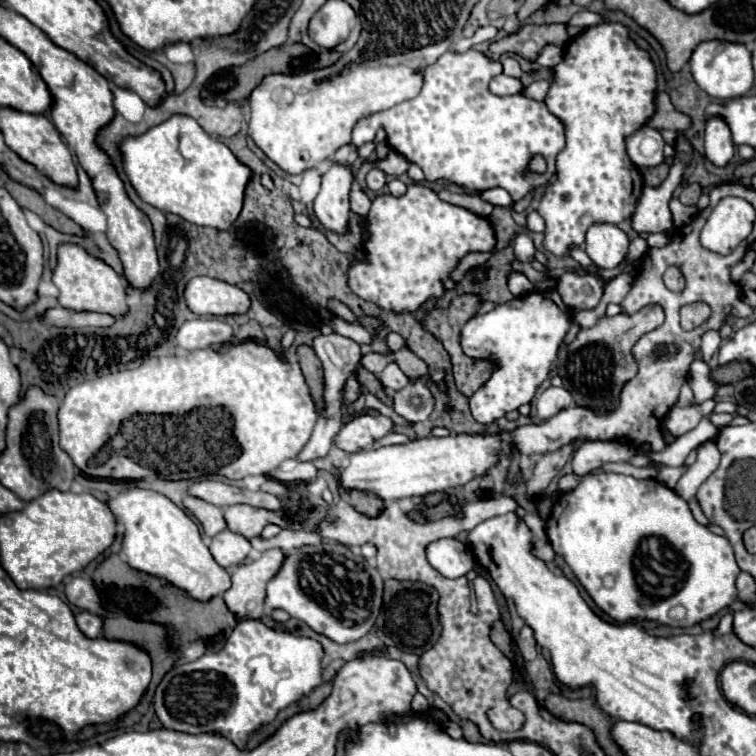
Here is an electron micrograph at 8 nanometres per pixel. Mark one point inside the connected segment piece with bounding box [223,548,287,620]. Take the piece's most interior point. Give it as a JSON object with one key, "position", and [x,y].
{"position":[246,598]}

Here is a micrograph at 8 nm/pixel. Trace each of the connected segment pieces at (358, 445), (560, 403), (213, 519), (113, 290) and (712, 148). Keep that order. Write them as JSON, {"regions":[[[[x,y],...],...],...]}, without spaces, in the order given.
{"regions":[[[[365,414],[345,424],[335,436],[335,444],[345,452],[357,452],[369,448],[375,440],[389,434],[393,421],[381,414]]],[[[549,386],[549,388],[541,390],[539,398],[535,398],[535,410],[537,410],[537,416],[541,420],[555,416],[559,410],[569,408],[569,406],[573,406],[573,400],[571,400],[571,394],[565,388]]],[[[185,496],[183,504],[201,522],[201,526],[209,538],[227,528],[227,522],[223,520],[223,510],[219,506],[207,504],[205,500],[199,500],[195,496]]],[[[75,244],[59,246],[59,262],[53,272],[53,284],[59,288],[59,304],[73,312],[103,312],[111,316],[127,314],[127,288],[125,282],[101,260],[91,258]]],[[[711,116],[705,128],[705,156],[717,166],[725,166],[733,158],[733,152],[735,144],[731,144],[731,130],[719,116]]]]}

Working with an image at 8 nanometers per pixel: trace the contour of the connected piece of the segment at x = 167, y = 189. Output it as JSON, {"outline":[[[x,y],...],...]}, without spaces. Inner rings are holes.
{"outline":[[[181,114],[137,138],[127,138],[121,154],[125,172],[143,202],[215,230],[229,230],[235,224],[243,210],[245,188],[253,180],[247,164],[239,162],[223,142],[211,138],[197,120]]]}

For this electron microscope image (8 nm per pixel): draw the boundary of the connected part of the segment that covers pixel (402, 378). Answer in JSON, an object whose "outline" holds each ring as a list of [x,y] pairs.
{"outline":[[[389,364],[383,370],[383,374],[379,376],[379,380],[381,380],[381,384],[389,390],[389,392],[397,392],[397,390],[401,390],[407,382],[409,382],[409,378],[395,366],[395,364]]]}

